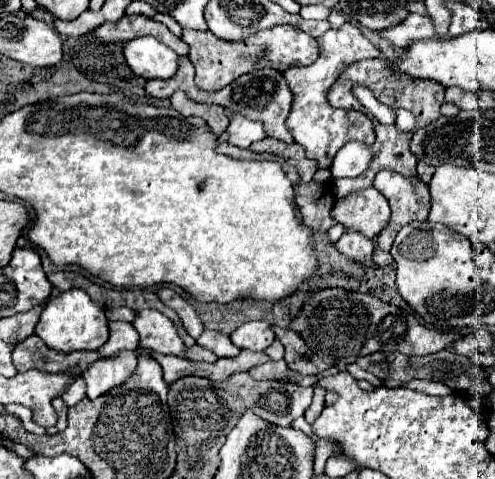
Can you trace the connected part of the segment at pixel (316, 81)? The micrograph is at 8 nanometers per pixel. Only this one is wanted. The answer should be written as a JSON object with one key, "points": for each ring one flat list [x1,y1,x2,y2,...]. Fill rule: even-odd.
{"points":[[346,22,338,30,328,30,318,38,320,46,320,56,318,60,308,66,308,68,290,68,284,72,284,78,292,90,292,110,286,120,286,128,290,130,294,142,302,144,306,148,306,156,314,158,318,162,318,168,330,168,336,152,352,140,364,142,364,144,374,144,374,124,364,112,346,112,338,108,330,108,328,102,318,100,318,96,326,96,326,90,332,86,332,82,346,70,346,66,358,62,358,60,368,60,376,58,380,50,362,36,358,26]]}

